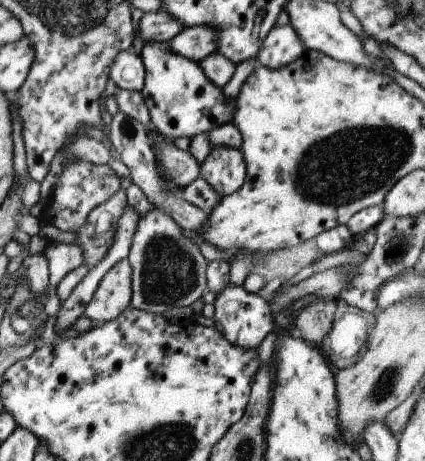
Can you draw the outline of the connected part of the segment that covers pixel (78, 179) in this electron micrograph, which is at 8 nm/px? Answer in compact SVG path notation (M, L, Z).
M79 127L77 133L73 137L67 139L67 143L59 149L59 155L65 155L65 159L69 159L61 171L55 185L53 185L53 191L51 196L45 197L45 201L42 202L43 209L41 213L37 215L37 221L41 226L44 223L53 224L60 231L77 231L79 227L85 225L87 217L91 215L93 209L97 209L101 203L105 203L107 199L113 197L119 189L121 189L121 178L118 177L108 164L89 163L89 161L83 161L79 157L71 157L71 153L67 153L67 147L73 145L75 141L79 141L81 137L86 137L86 131L91 128Z

